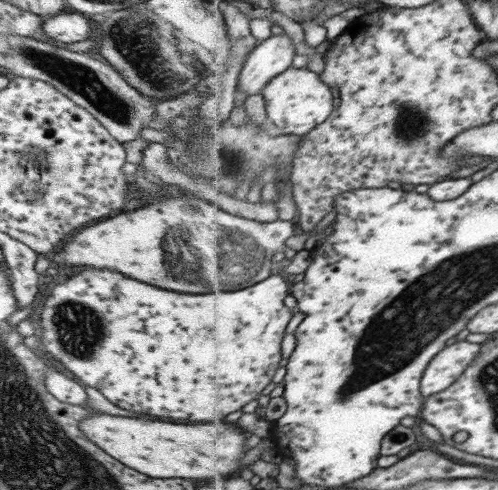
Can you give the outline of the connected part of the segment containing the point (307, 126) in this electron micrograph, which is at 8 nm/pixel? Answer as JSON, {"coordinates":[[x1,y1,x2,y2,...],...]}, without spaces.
{"coordinates":[[308,67,288,69,270,84,266,84,261,94,266,97,271,127,284,135,301,135,304,138,325,123,336,110,334,90,324,82,322,74,312,72]]}

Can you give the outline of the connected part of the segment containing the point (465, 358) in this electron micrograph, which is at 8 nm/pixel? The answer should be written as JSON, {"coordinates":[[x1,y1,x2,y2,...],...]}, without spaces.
{"coordinates":[[458,342,454,346,448,346,436,362,428,368,428,374,424,376,424,394,434,396,438,392,444,392,454,382,462,378,462,374,470,368,470,364,480,356,482,344,472,342]]}

